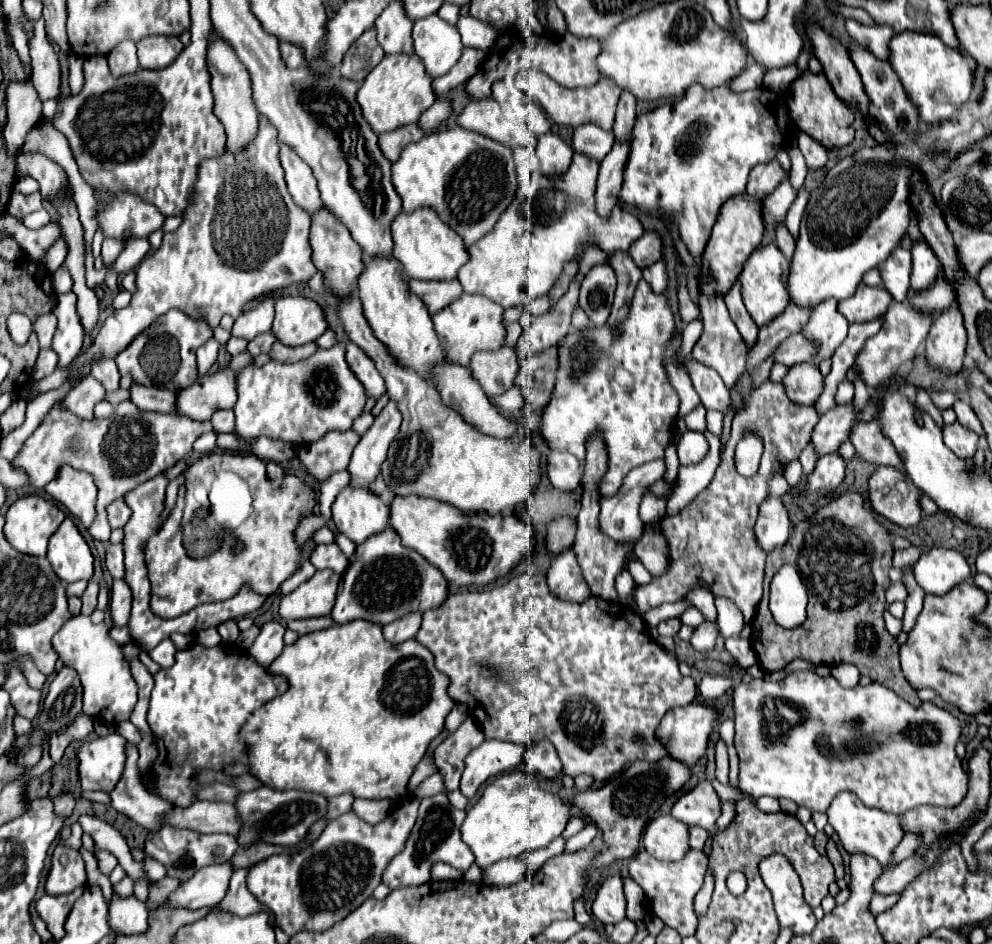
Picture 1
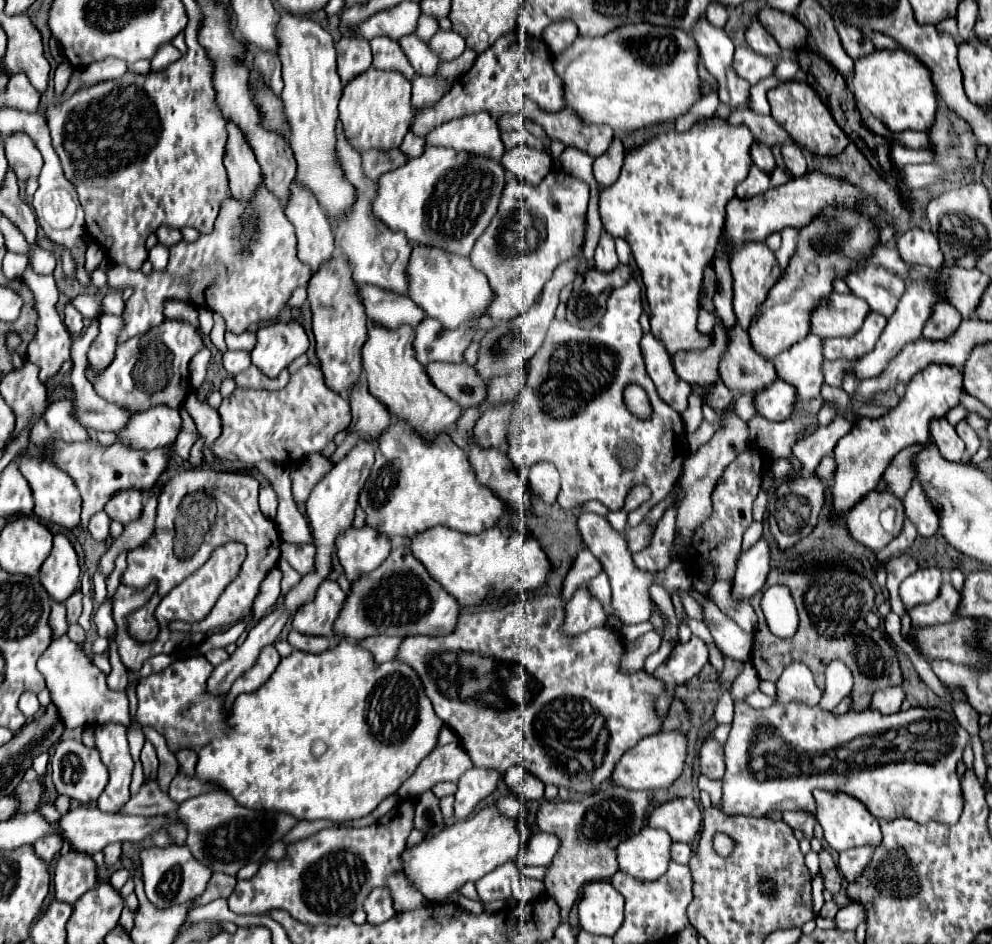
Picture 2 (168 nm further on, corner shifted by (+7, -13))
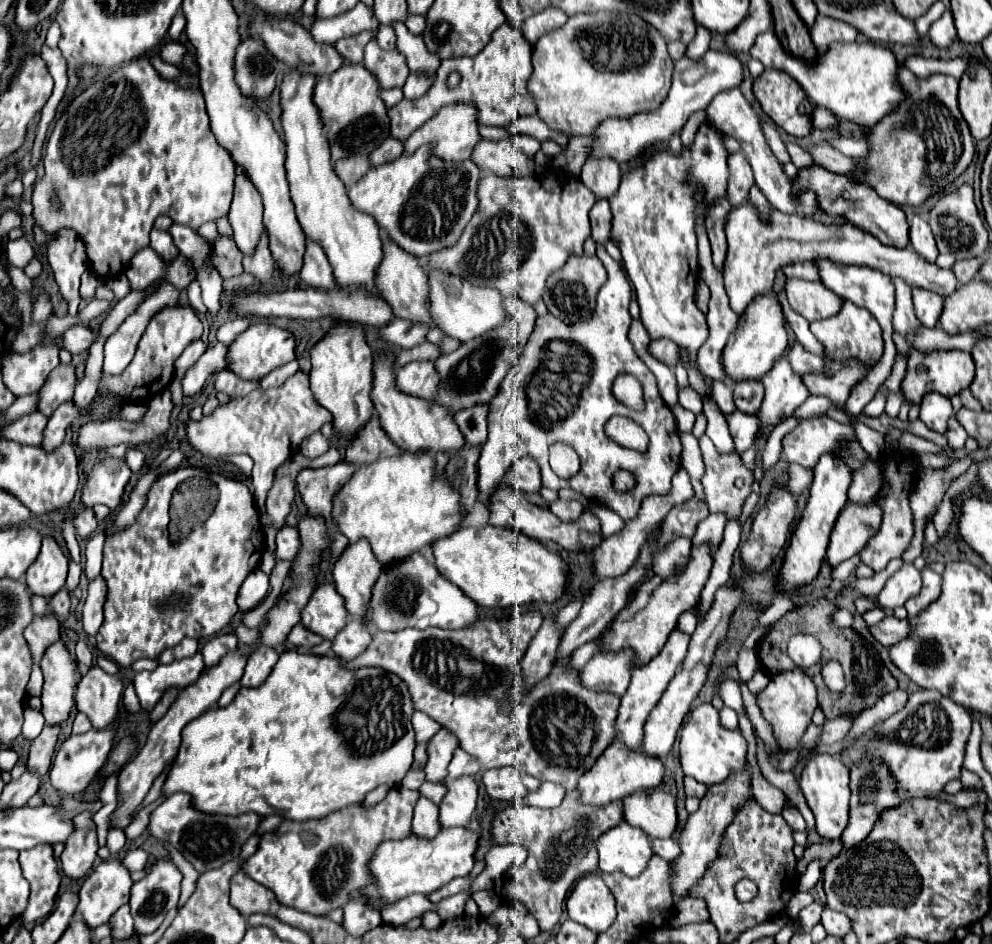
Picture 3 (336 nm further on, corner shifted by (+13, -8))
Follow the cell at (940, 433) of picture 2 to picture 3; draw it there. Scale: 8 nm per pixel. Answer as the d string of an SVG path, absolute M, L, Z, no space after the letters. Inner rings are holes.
M931 392L927 396L923 396L921 400L921 414L919 418L935 432L945 434L947 430L947 420L953 416L953 408L951 408L951 400L941 396L939 392Z

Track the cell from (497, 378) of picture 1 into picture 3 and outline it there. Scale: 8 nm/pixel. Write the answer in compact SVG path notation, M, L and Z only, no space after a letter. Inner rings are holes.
M409 362L403 368L397 370L395 386L409 394L409 396L419 396L419 398L433 398L437 392L439 376L433 368L433 362Z

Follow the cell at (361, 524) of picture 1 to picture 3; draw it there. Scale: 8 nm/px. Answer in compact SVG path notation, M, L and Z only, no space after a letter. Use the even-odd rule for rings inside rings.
M359 540L345 548L333 568L333 582L339 594L345 598L347 612L361 620L365 626L369 614L369 600L375 580L381 574L381 564L375 560L375 554L369 548L367 540Z

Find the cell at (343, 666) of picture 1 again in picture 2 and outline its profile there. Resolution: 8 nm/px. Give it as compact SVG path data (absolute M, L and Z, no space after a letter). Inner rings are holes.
M341 639L333 649L327 649L323 653L305 653L305 651L293 651L289 657L283 657L275 673L269 677L265 687L259 687L253 693L243 693L235 699L233 703L233 731L223 737L221 741L211 741L201 749L199 761L197 761L197 777L205 781L213 781L221 785L227 793L235 797L235 801L247 809L265 809L265 811L285 811L297 819L331 819L331 821L351 821L351 819L361 819L367 817L377 805L395 795L399 787L413 775L413 769L435 749L437 745L437 731L441 731L443 721L435 715L429 697L425 695L425 689L421 685L421 679L417 673L401 663L401 661L389 661L383 665L377 665L373 661L373 655L365 651L359 643L351 643L347 639ZM313 741L323 741L327 745L327 751L321 757L315 757L311 753L311 743Z

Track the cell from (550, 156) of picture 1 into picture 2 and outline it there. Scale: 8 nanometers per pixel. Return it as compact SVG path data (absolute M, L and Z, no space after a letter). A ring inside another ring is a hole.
M515 147L511 151L505 151L501 165L515 173L523 183L539 185L539 181L543 181L543 177L551 171L553 157L541 149Z

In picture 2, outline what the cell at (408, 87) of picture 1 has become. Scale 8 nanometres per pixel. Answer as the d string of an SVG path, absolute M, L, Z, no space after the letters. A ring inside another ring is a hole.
M369 69L367 73L349 81L343 87L343 97L339 101L339 119L343 123L349 143L357 151L373 149L395 149L401 145L403 137L413 123L415 109L411 105L411 81L397 71Z

